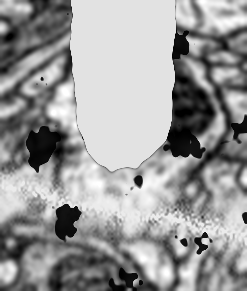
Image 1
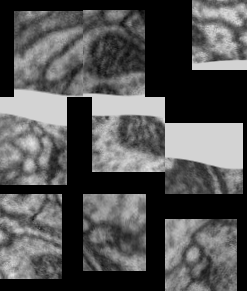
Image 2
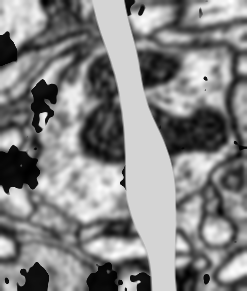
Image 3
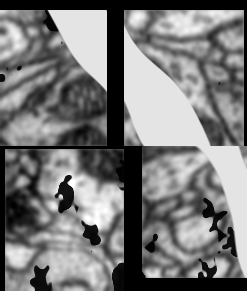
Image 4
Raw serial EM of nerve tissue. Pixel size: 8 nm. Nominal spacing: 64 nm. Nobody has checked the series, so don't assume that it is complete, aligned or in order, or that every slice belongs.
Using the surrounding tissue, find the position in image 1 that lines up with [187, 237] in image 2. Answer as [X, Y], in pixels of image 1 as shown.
[187, 172]

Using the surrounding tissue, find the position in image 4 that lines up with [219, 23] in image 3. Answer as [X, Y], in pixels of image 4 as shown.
[186, 40]

